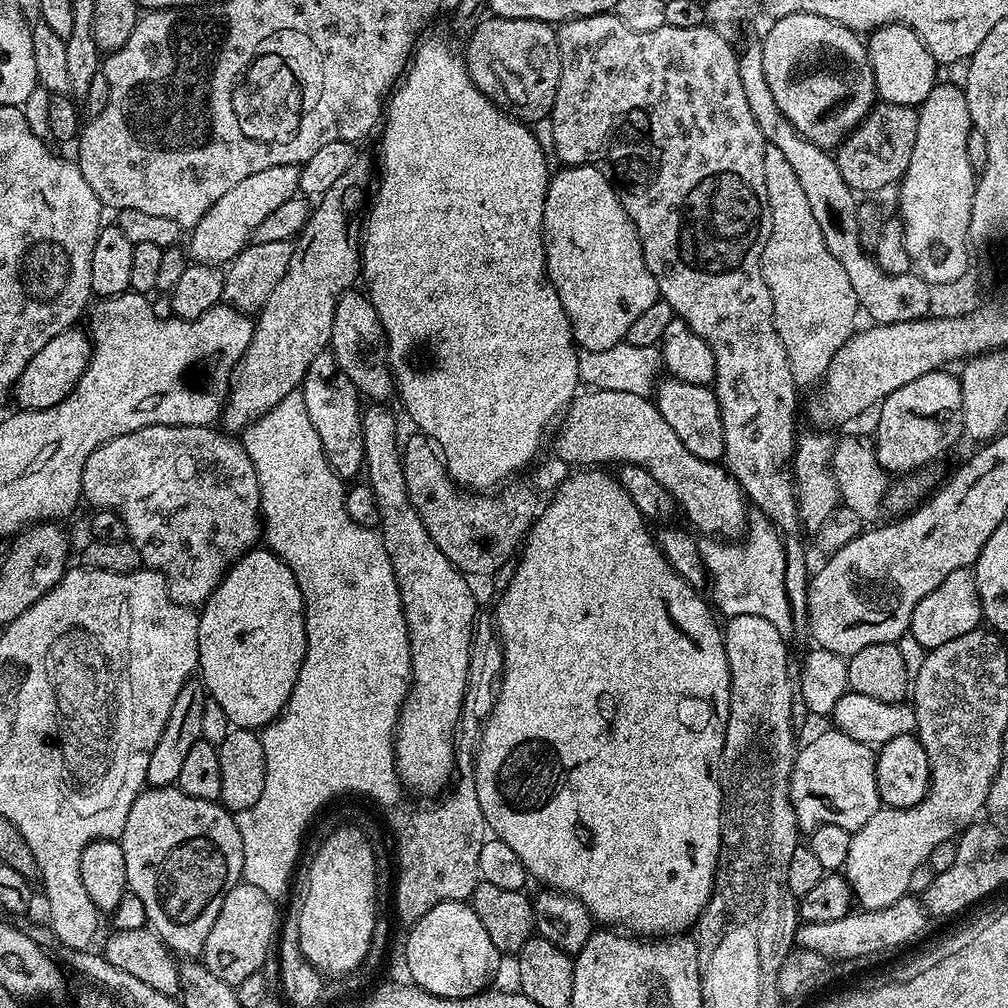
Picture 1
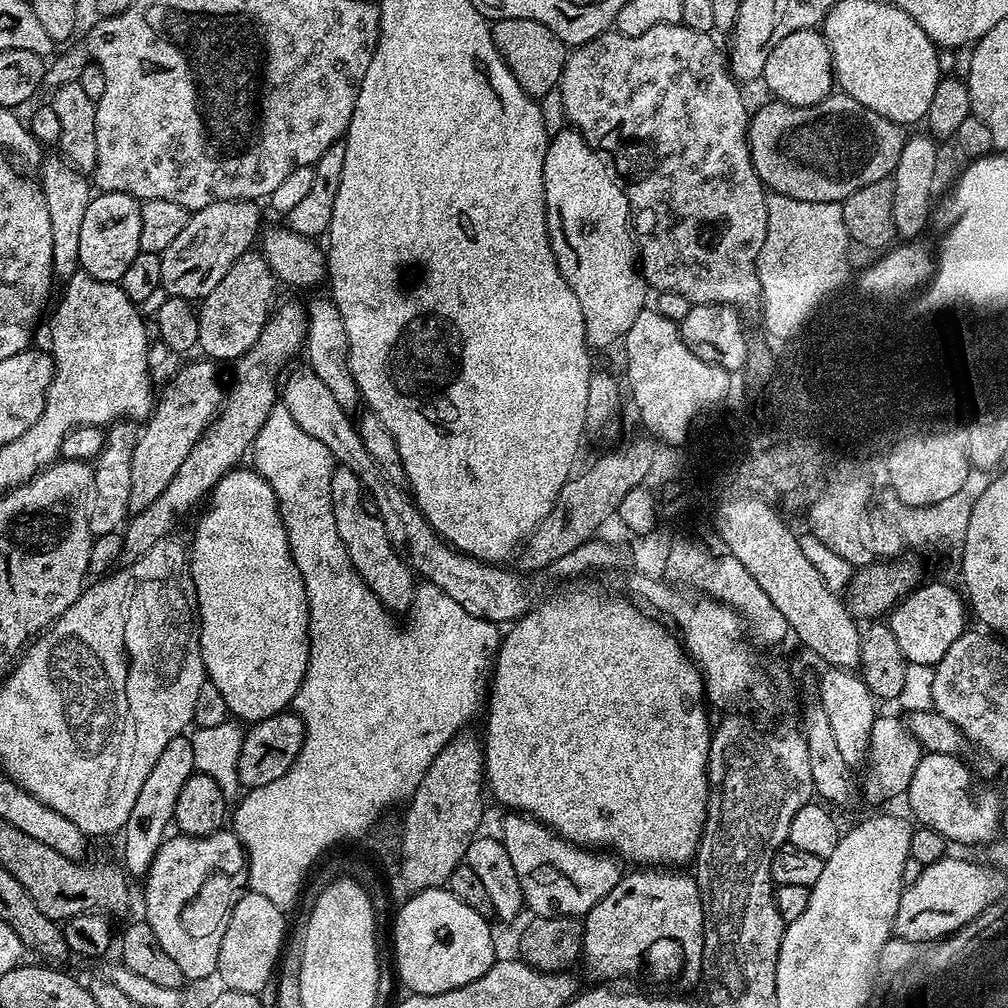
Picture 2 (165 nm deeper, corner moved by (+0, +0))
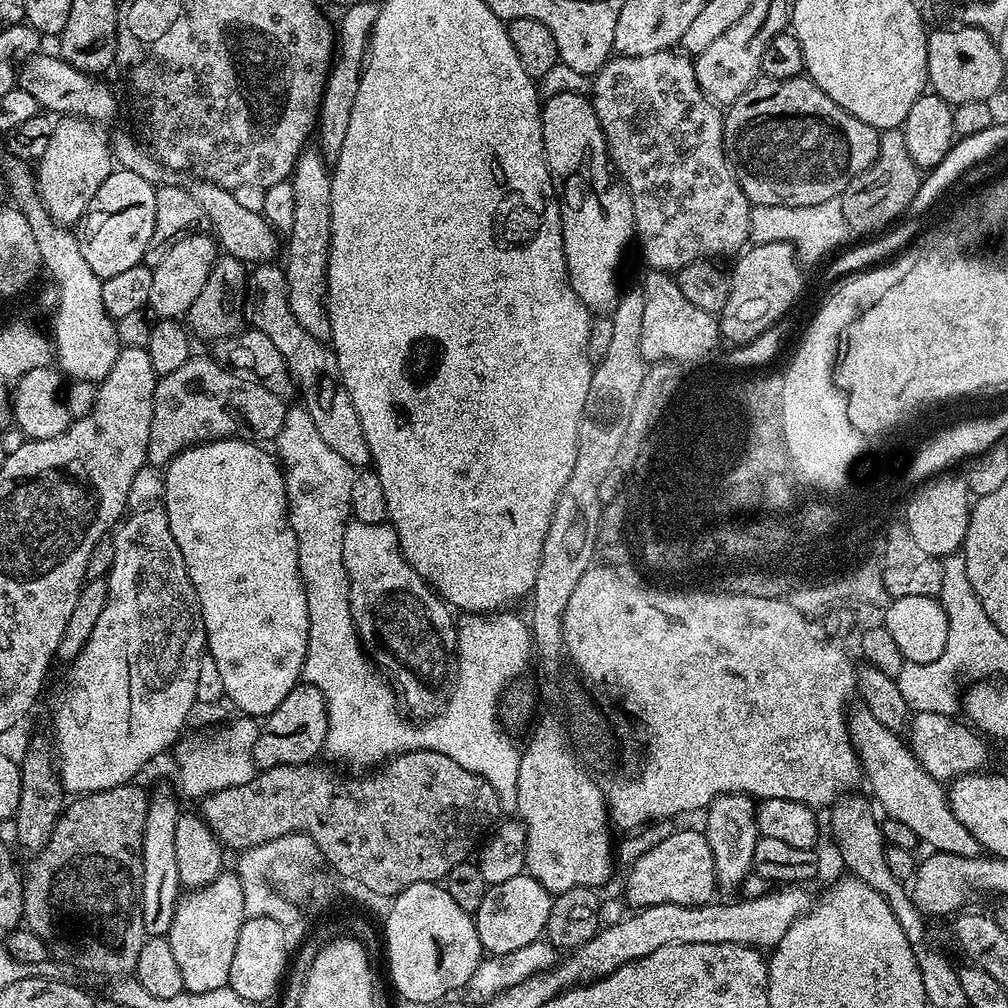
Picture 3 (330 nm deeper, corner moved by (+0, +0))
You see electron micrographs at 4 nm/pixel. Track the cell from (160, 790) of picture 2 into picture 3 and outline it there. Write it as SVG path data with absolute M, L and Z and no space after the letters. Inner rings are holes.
M153 795L148 801L148 813L142 830L142 926L145 937L167 937L170 922L174 922L176 902L182 895L178 874L178 858L174 858L174 826L182 815L172 796Z

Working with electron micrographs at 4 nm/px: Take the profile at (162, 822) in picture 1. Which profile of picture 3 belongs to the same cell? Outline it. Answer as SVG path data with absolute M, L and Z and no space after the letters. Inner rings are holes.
M222 874L204 888L193 888L181 895L166 938L182 969L186 992L206 994L206 990L228 987L230 961L234 958L234 946L238 946L238 930L242 930L245 919L242 882L235 874Z

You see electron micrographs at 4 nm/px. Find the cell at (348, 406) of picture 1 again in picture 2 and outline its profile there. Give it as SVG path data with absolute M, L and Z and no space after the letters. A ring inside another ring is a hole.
M343 466L333 467L330 502L334 510L334 526L338 526L338 538L342 538L342 546L346 546L346 554L350 554L354 570L358 570L366 586L370 586L370 590L389 612L407 613L412 607L414 573L394 550L394 546L390 546L390 538L386 538L386 526L382 526L380 517L370 510L366 503L366 493L354 470Z

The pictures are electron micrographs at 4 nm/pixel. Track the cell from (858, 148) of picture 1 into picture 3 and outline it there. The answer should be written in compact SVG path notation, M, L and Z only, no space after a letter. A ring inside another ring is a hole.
M761 75L733 104L727 105L723 118L724 155L727 156L729 164L732 165L732 172L736 176L738 186L742 186L749 205L752 206L757 204L762 206L818 206L827 200L837 199L844 193L846 186L850 186L852 179L866 171L878 158L878 146L880 145L880 132L878 129L862 122L862 118L854 118L854 114L842 110L842 106L838 106L838 102L834 102L834 98L827 96L815 82L803 75L791 76L785 80Z

